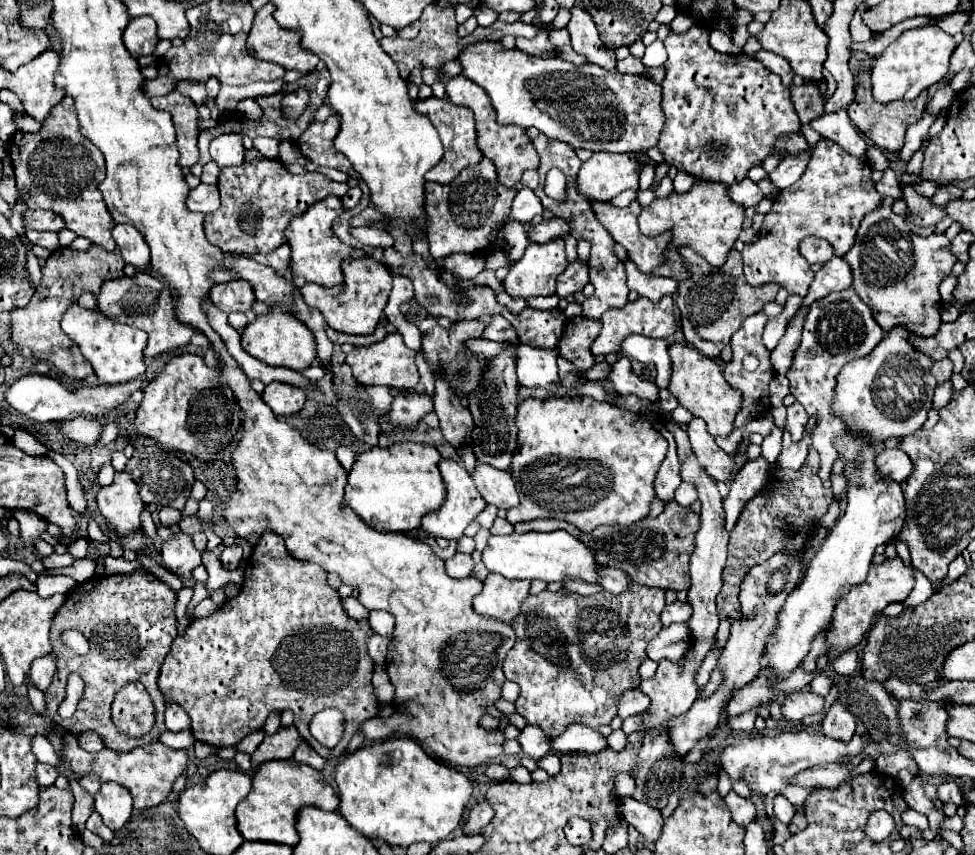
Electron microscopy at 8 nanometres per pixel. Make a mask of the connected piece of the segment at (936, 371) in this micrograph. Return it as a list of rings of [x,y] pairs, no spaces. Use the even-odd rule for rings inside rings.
[[[944,358],[940,362],[934,362],[932,364],[932,374],[934,374],[934,378],[936,378],[938,384],[950,380],[950,376],[952,376],[952,360]]]

